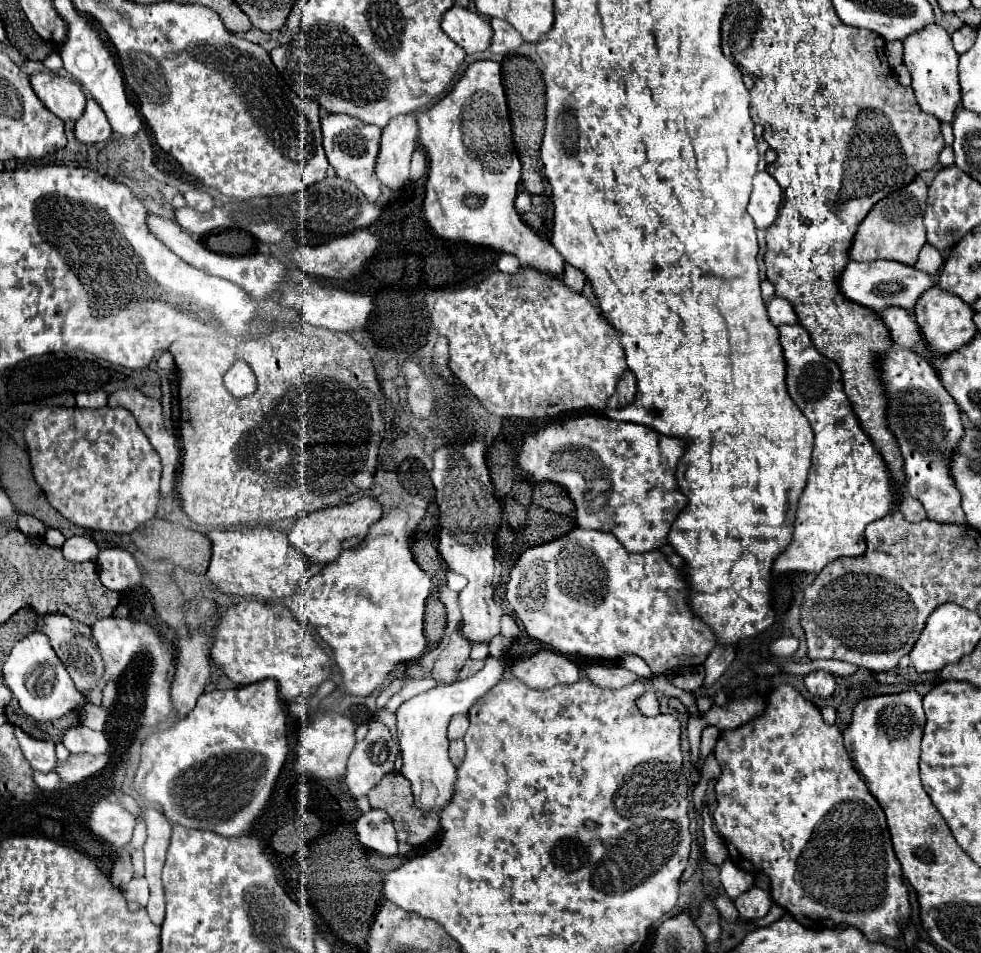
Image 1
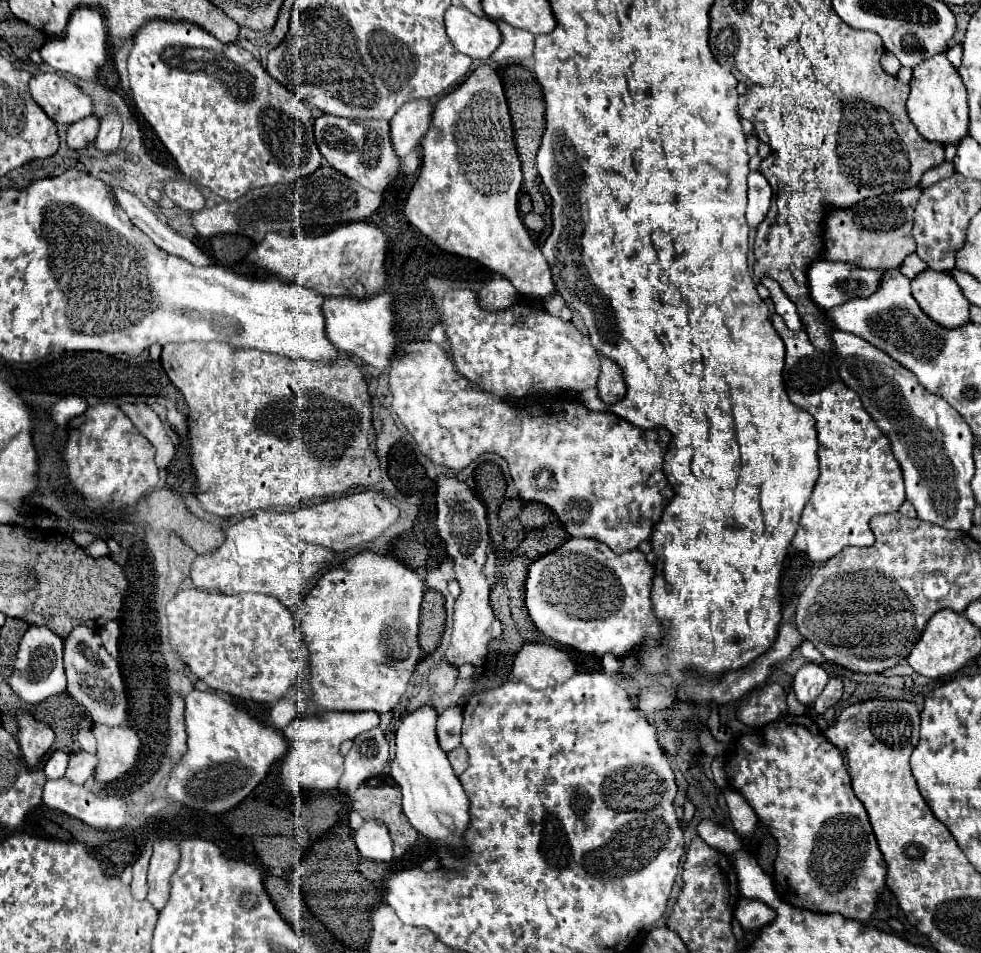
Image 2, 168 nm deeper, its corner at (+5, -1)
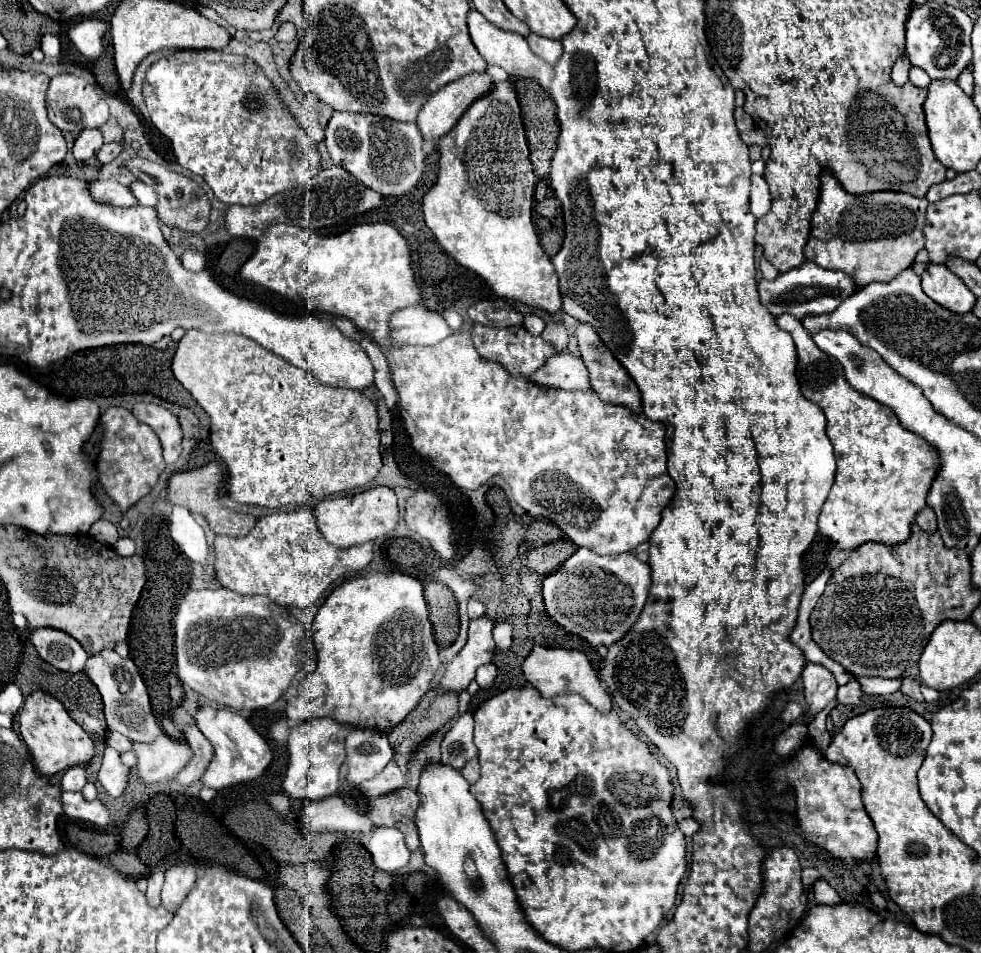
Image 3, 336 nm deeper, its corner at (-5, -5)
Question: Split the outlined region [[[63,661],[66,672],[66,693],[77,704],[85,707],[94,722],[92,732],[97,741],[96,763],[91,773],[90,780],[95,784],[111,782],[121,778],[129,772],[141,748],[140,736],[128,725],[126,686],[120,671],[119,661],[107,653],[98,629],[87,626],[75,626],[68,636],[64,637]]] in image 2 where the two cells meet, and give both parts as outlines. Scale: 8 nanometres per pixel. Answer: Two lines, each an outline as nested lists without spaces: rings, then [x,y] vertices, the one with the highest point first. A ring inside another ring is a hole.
[[[75,626],[64,637],[63,661],[66,672],[66,693],[77,704],[85,707],[94,724],[106,726],[128,725],[126,686],[120,671],[119,661],[107,653],[98,629]]]
[[[94,724],[92,732],[97,745],[91,782],[95,780],[94,783],[97,785],[99,782],[111,782],[115,778],[121,778],[125,772],[129,772],[135,766],[139,758],[141,740],[133,727]]]

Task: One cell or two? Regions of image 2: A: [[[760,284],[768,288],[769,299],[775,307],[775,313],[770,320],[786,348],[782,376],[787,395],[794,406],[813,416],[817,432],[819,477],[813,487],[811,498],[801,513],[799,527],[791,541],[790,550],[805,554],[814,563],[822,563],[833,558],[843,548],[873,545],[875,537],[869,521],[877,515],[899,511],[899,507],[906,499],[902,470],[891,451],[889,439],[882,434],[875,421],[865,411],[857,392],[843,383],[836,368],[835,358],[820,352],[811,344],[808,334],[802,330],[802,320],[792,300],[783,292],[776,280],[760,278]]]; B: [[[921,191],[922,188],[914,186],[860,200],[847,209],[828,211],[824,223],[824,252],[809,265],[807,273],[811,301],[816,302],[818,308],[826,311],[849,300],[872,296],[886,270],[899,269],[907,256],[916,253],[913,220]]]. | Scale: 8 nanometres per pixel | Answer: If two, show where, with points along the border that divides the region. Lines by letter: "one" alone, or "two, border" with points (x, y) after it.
A: two, border (775, 313), (791, 329), (801, 330)
B: two, border (821, 257), (829, 260), (855, 263), (866, 268), (879, 268), (884, 271)

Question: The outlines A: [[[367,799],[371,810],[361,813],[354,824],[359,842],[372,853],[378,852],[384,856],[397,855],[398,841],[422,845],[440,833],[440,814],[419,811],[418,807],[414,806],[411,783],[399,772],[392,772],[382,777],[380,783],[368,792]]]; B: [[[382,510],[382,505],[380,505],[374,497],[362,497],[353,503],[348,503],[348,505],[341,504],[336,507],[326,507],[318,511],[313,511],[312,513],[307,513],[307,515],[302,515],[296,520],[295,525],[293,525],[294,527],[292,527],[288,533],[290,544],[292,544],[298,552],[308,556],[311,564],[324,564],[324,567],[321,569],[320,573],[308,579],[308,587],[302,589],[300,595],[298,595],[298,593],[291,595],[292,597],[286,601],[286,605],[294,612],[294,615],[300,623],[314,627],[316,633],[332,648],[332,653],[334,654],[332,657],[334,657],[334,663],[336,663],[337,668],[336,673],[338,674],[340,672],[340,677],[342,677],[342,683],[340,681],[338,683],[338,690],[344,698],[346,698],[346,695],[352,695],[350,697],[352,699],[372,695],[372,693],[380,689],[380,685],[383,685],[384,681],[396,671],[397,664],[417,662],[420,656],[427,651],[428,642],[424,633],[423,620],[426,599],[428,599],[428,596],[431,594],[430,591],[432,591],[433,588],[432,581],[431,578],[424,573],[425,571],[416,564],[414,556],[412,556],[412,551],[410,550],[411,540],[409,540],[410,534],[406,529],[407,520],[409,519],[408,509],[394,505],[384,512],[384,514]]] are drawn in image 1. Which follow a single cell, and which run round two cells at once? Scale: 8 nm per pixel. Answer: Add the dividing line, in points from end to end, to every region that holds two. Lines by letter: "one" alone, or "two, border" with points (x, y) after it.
A: two, border (371, 810), (383, 810), (390, 817), (398, 840)
B: two, border (383, 514), (368, 529), (367, 535), (357, 545), (344, 549), (336, 558), (324, 565)

